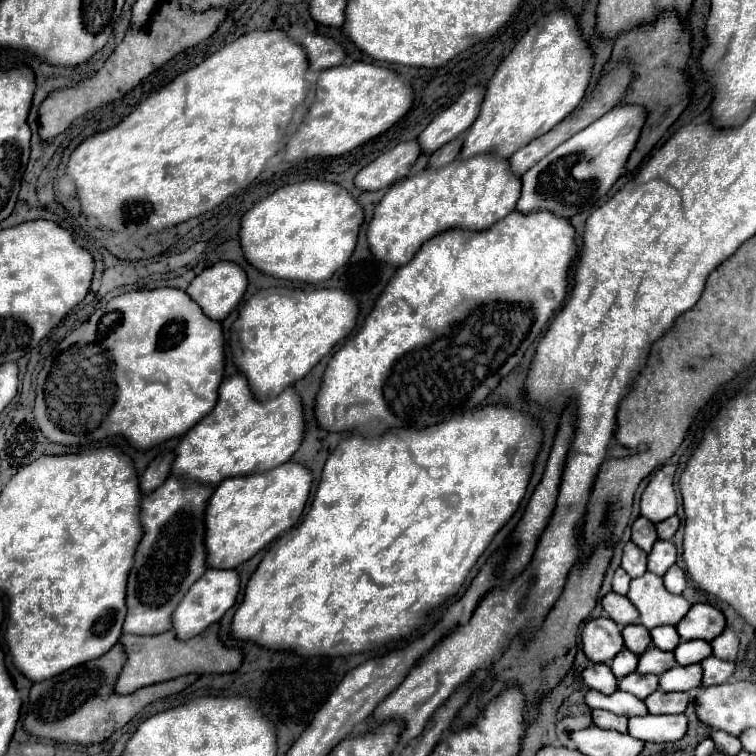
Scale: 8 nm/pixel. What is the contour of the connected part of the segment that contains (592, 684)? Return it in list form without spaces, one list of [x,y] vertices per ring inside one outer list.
[[[589,665],[585,671],[583,671],[583,683],[589,687],[589,689],[595,689],[595,691],[601,691],[605,695],[611,695],[615,693],[619,687],[617,687],[617,679],[615,675],[611,673],[609,665]]]

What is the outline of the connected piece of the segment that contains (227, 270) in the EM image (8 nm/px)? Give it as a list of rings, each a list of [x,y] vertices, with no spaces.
[[[219,261],[197,275],[187,293],[201,305],[207,317],[223,321],[243,299],[247,291],[247,273],[235,261]]]

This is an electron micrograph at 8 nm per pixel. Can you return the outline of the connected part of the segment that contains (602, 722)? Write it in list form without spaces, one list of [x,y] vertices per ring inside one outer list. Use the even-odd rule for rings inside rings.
[[[595,709],[593,711],[593,723],[601,729],[613,729],[619,733],[627,733],[627,717],[619,717],[619,715],[613,715],[609,711]]]

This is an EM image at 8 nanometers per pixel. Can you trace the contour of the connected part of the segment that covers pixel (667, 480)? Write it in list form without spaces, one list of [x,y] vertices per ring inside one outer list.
[[[663,465],[659,471],[655,471],[655,475],[643,491],[641,515],[653,523],[665,521],[677,511],[677,497],[673,489],[675,469],[675,465]]]

